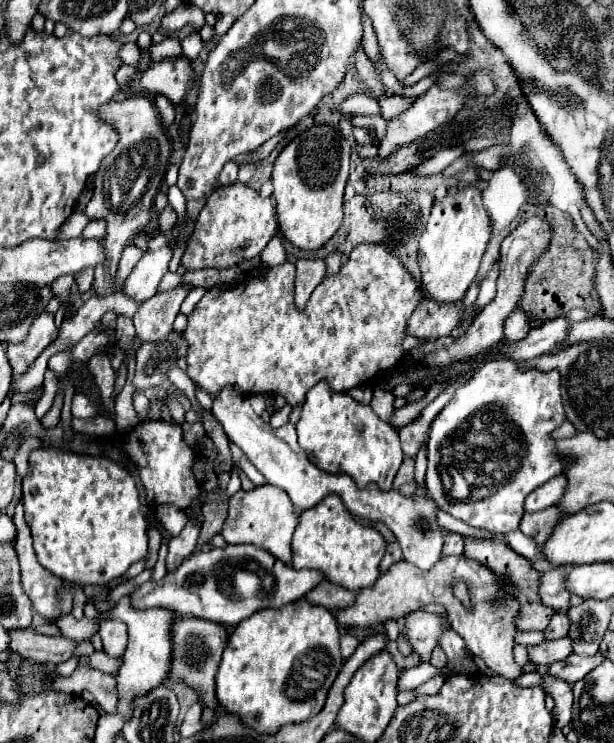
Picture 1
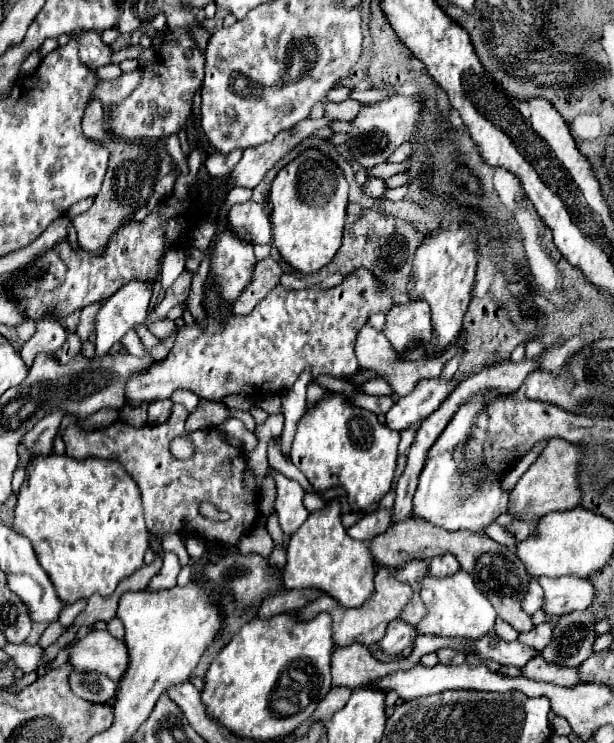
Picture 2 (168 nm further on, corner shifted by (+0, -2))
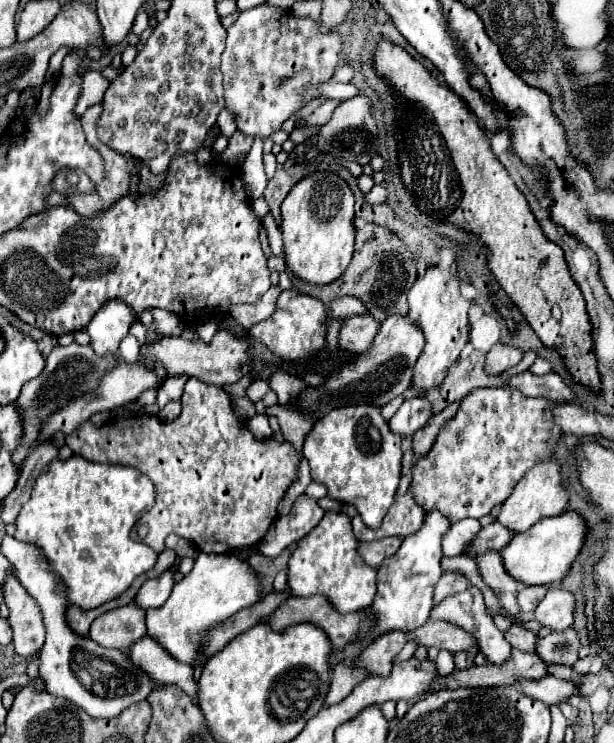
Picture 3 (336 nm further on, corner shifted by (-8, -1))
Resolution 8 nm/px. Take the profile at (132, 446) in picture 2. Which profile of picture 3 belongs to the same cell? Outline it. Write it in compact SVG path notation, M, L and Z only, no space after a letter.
M190 377L184 387L182 413L178 419L162 421L156 415L138 415L100 427L86 421L76 433L66 437L66 445L74 455L88 461L128 465L150 477L156 487L156 505L142 517L142 523L148 525L148 535L142 543L152 547L156 553L164 551L164 539L170 533L194 541L204 553L226 553L258 543L278 517L278 503L286 495L288 487L298 479L298 467L302 461L302 453L284 439L268 437L268 443L258 441L234 413L228 393L220 385L210 385L196 377Z

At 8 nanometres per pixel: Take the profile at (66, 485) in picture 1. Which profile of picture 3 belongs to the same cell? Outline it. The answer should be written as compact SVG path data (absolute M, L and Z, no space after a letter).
M72 455L66 461L54 459L46 467L46 471L40 473L30 499L22 505L20 515L14 523L14 537L18 541L40 547L42 557L64 583L66 599L82 611L88 611L122 595L138 575L154 567L158 555L148 545L132 539L134 525L152 503L155 503L154 483L132 467L92 463L76 455Z

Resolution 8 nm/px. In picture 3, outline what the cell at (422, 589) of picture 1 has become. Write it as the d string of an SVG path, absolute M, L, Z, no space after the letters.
M314 595L314 597L290 597L288 601L284 601L272 615L268 615L266 619L262 619L266 625L270 625L274 631L284 631L286 627L290 625L296 625L296 623L312 623L312 625L318 625L330 639L330 643L334 645L334 649L342 649L348 641L356 641L358 639L358 629L360 629L360 621L364 619L368 611L358 611L358 613L338 613L330 601L326 597L320 597L320 595Z

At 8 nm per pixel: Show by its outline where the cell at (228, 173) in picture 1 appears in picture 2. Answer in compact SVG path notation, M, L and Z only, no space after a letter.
M214 152L206 160L206 170L214 178L226 178L234 170L234 166L240 162L240 158L242 158L242 152L230 152L228 156L220 156L218 152Z

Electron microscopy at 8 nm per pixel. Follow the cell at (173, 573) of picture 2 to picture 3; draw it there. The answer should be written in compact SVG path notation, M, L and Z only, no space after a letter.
M166 571L164 575L160 575L154 581L146 581L142 585L142 589L136 595L136 603L142 609L158 609L166 603L166 599L170 597L170 591L174 587L174 577L172 571Z

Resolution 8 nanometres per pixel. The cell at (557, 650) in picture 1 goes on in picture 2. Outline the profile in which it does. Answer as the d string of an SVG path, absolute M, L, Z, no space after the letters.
M488 634L488 636L480 638L480 640L476 640L474 650L484 660L494 660L498 664L518 666L518 668L522 668L532 658L540 656L538 650L528 648L522 642L504 642L502 638L498 638L494 634Z

